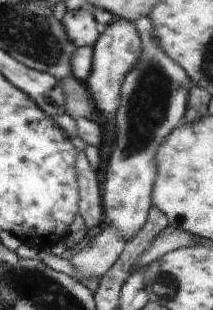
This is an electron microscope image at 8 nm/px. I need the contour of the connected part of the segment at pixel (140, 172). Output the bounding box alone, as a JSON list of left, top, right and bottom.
[102,16,192,241]

